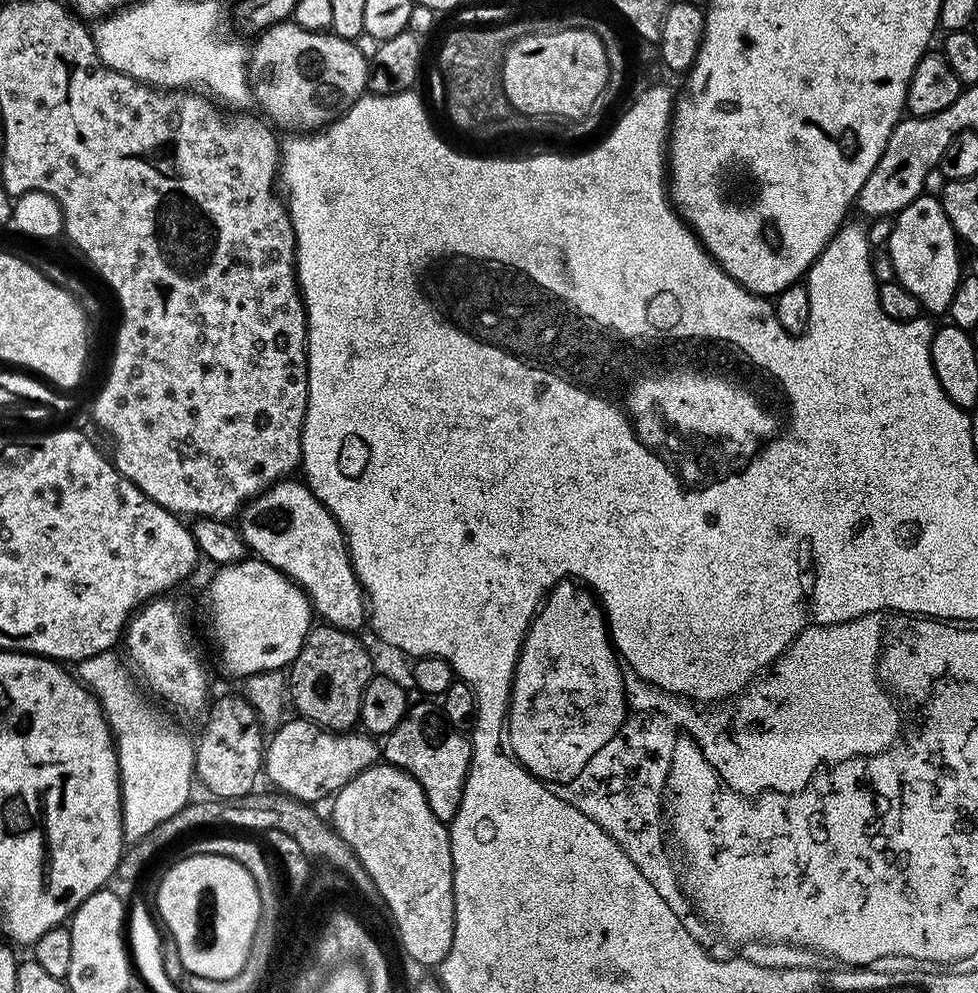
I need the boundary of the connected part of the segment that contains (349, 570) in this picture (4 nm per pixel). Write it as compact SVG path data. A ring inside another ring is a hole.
M285 478L261 492L259 496L253 496L239 513L238 527L249 549L259 559L277 568L284 576L289 576L308 595L313 613L323 623L334 628L343 628L345 632L350 633L360 630L356 628L362 627L363 624L365 627L366 597L356 571L352 568L352 559L348 557L344 531L340 529L330 510L326 510L326 506L318 502L318 498L308 489L307 484L296 478Z

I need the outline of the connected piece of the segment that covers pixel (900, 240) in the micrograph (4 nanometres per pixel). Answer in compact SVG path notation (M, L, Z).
M923 194L897 213L891 223L888 256L892 259L892 268L896 271L901 286L926 311L947 313L956 287L960 285L962 271L960 272L961 245L950 226L950 218L946 218L944 207L935 195Z

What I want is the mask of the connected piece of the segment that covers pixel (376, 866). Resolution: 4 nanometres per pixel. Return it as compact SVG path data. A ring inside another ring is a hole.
M387 762L371 764L359 772L349 784L335 793L332 802L330 824L350 844L362 866L374 878L384 902L388 904L391 918L396 919L396 928L400 931L400 940L409 958L420 964L439 966L452 949L456 925L452 893L452 847L445 821L438 819L434 810L430 810L426 794L416 779Z

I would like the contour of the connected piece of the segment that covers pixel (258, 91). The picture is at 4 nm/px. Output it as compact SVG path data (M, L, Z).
M291 20L259 33L249 53L249 83L253 99L277 129L310 134L348 112L367 91L369 59L351 40L330 33L302 30Z

